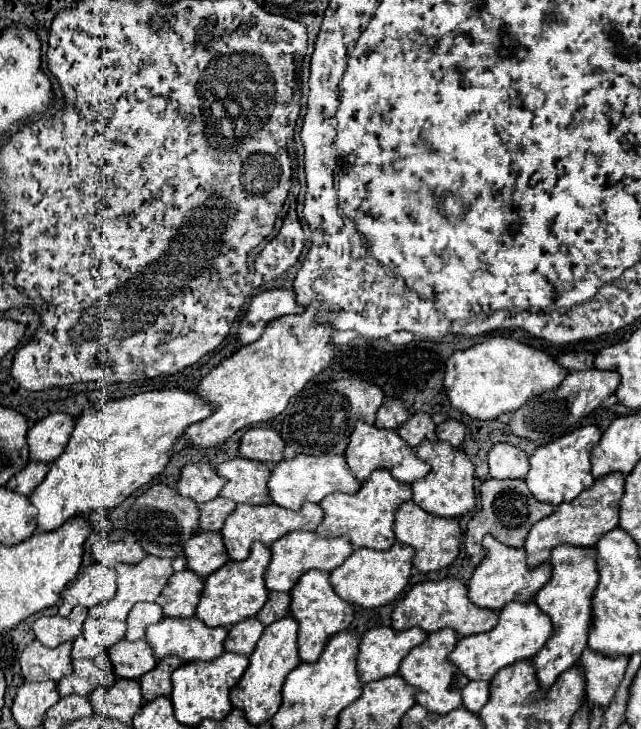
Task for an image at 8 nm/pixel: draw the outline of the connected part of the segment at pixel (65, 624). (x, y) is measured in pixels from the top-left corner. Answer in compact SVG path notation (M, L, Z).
M73 607L71 615L67 615L67 617L61 617L61 615L39 617L33 623L33 633L35 633L37 641L41 641L45 647L53 649L65 641L73 641L75 637L79 637L83 631L85 619L87 619L87 609Z

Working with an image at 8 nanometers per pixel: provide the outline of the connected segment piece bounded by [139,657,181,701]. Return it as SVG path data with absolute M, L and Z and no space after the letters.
M167 657L157 663L155 669L151 669L147 675L143 675L141 681L141 691L145 701L153 701L159 695L169 697L171 695L171 673L181 665L179 657Z

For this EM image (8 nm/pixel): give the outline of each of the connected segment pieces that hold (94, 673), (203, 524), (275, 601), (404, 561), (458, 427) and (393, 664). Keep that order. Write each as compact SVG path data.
M73 661L73 675L63 677L57 683L57 691L61 697L67 695L85 695L89 697L97 687L111 687L115 683L115 675L111 671L103 671L95 661Z
M217 497L213 501L201 503L199 505L199 513L201 513L199 527L201 527L201 531L219 531L235 507L237 507L235 501L225 499L225 497Z
M271 591L267 603L265 603L263 609L257 613L257 619L259 619L263 625L271 625L273 621L287 617L287 615L289 615L289 601L291 601L291 597L289 597L287 593Z
M395 543L387 551L371 551L371 549L355 549L341 567L331 571L331 585L335 593L357 607L363 609L377 609L383 607L401 595L401 591L409 583L409 573L411 573L411 555L413 547L407 547L403 543Z
M455 419L443 421L443 423L437 427L437 439L453 445L455 449L463 443L463 437L465 437L465 427L463 427L463 423L459 423L459 421L455 421Z
M391 627L369 629L359 643L357 675L363 683L389 677L399 671L403 657L425 641L427 633L419 627L395 631Z

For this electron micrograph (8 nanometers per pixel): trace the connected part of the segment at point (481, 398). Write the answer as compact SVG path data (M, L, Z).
M492 335L479 345L455 351L445 363L443 389L453 409L471 419L489 421L511 413L531 397L559 387L569 371L559 367L547 353L533 349L512 336Z

